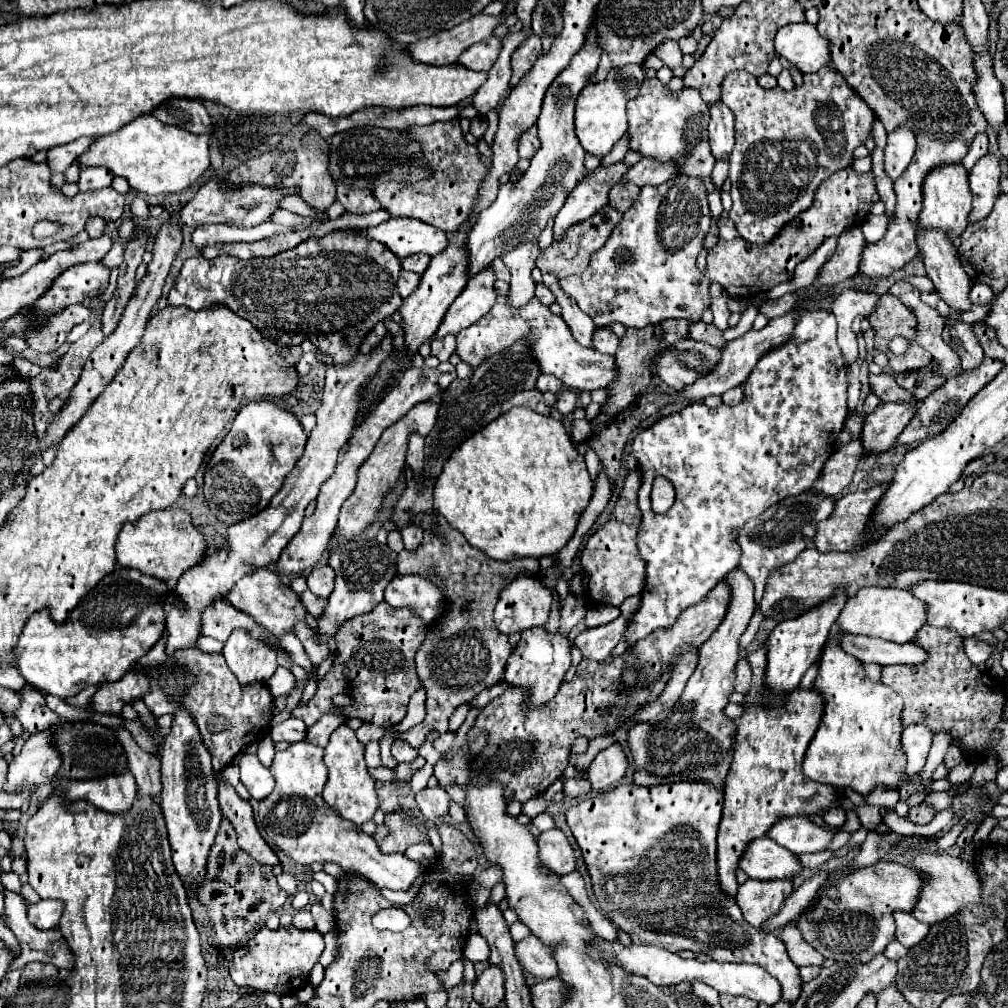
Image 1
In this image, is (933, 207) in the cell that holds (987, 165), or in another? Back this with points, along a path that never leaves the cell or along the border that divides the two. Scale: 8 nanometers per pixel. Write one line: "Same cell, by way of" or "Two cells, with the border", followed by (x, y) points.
Two cells, with the border (968, 170), (970, 190), (973, 194), (972, 211), (969, 215), (970, 224)

